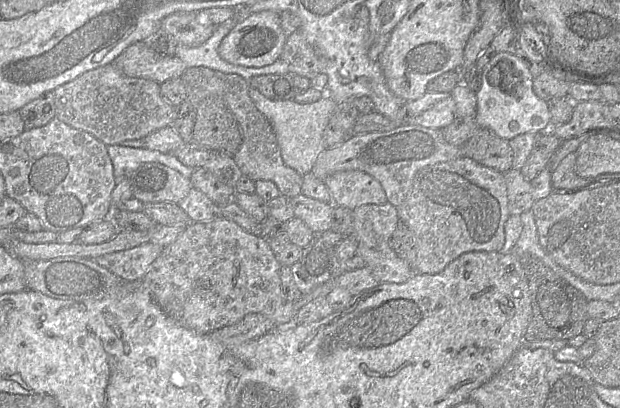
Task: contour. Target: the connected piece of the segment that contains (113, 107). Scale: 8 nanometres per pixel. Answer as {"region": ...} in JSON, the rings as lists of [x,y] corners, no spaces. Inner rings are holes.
{"region":[[[113,63],[89,70],[52,92],[58,119],[90,133],[107,146],[143,139],[158,129],[170,126],[178,118],[176,107],[162,97],[159,83],[128,77]]]}

